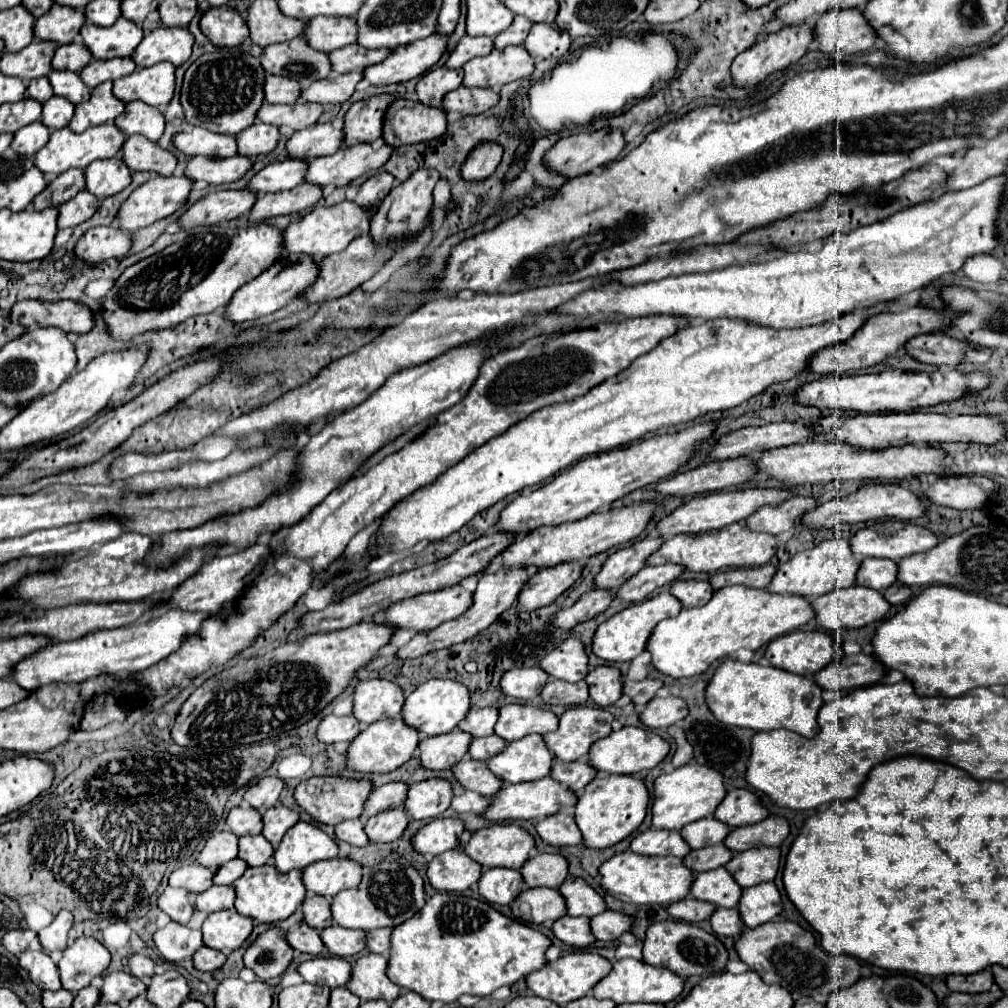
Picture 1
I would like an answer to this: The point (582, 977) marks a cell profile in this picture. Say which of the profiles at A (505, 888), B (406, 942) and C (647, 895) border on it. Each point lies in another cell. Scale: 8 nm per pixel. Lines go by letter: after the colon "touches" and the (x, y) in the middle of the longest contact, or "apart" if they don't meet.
A: apart
B: touches (536, 970)
C: apart

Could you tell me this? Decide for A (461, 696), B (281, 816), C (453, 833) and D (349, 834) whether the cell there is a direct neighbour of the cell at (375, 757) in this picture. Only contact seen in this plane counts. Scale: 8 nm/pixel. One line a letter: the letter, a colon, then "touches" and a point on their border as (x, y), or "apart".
A: touches (410, 727)
B: apart
C: apart
D: apart

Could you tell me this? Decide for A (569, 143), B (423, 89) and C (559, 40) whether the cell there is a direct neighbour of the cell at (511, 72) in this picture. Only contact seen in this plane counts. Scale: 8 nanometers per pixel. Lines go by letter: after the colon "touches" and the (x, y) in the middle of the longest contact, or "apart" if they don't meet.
A: apart
B: touches (462, 77)
C: touches (528, 53)

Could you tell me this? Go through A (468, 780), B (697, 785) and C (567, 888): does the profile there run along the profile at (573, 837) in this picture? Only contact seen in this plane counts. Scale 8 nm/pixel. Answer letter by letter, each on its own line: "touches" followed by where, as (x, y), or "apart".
A: apart
B: apart
C: apart

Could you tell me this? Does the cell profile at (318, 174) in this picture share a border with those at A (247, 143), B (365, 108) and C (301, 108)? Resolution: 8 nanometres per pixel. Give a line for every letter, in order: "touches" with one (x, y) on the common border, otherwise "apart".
A: apart
B: touches (356, 143)
C: apart

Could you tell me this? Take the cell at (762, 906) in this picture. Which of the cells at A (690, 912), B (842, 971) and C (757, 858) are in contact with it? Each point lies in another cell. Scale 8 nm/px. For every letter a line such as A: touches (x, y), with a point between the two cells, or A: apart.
A: apart
B: touches (761, 924)
C: touches (758, 884)

